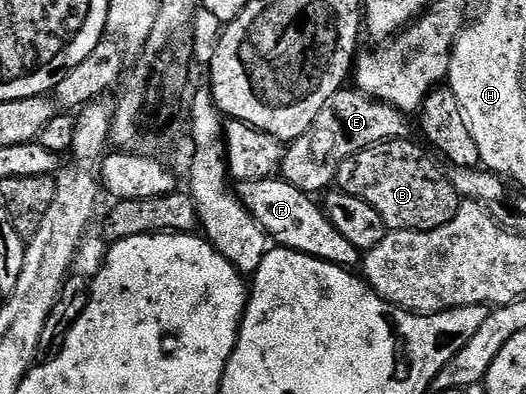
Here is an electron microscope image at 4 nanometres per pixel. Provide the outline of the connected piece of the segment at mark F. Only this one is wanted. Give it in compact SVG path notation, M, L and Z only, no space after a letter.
M281 176L239 181L236 196L275 246L341 265L344 269L353 270L359 264L360 250L352 247L352 242L332 227L332 219L328 219L325 208L319 202L317 205L311 194L292 187L292 183L282 180Z

